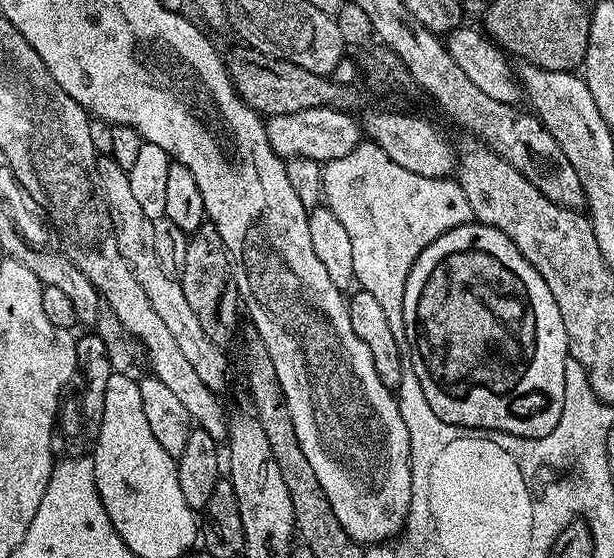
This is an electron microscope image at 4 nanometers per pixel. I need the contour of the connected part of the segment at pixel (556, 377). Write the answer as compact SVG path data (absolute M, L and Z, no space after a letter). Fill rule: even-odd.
M469 222L451 228L433 244L426 246L422 254L418 254L410 270L410 278L406 278L404 340L410 357L410 371L418 378L422 394L426 394L426 402L430 402L430 410L434 410L434 414L438 414L438 418L442 418L447 424L478 428L485 432L505 432L526 438L542 438L550 434L554 426L558 426L558 418L562 418L562 406L566 402L566 362L570 358L566 326L562 322L562 314L558 314L558 302L554 302L550 286L546 286L542 274L538 274L534 265L520 253L518 246L502 230L491 228L488 224Z

